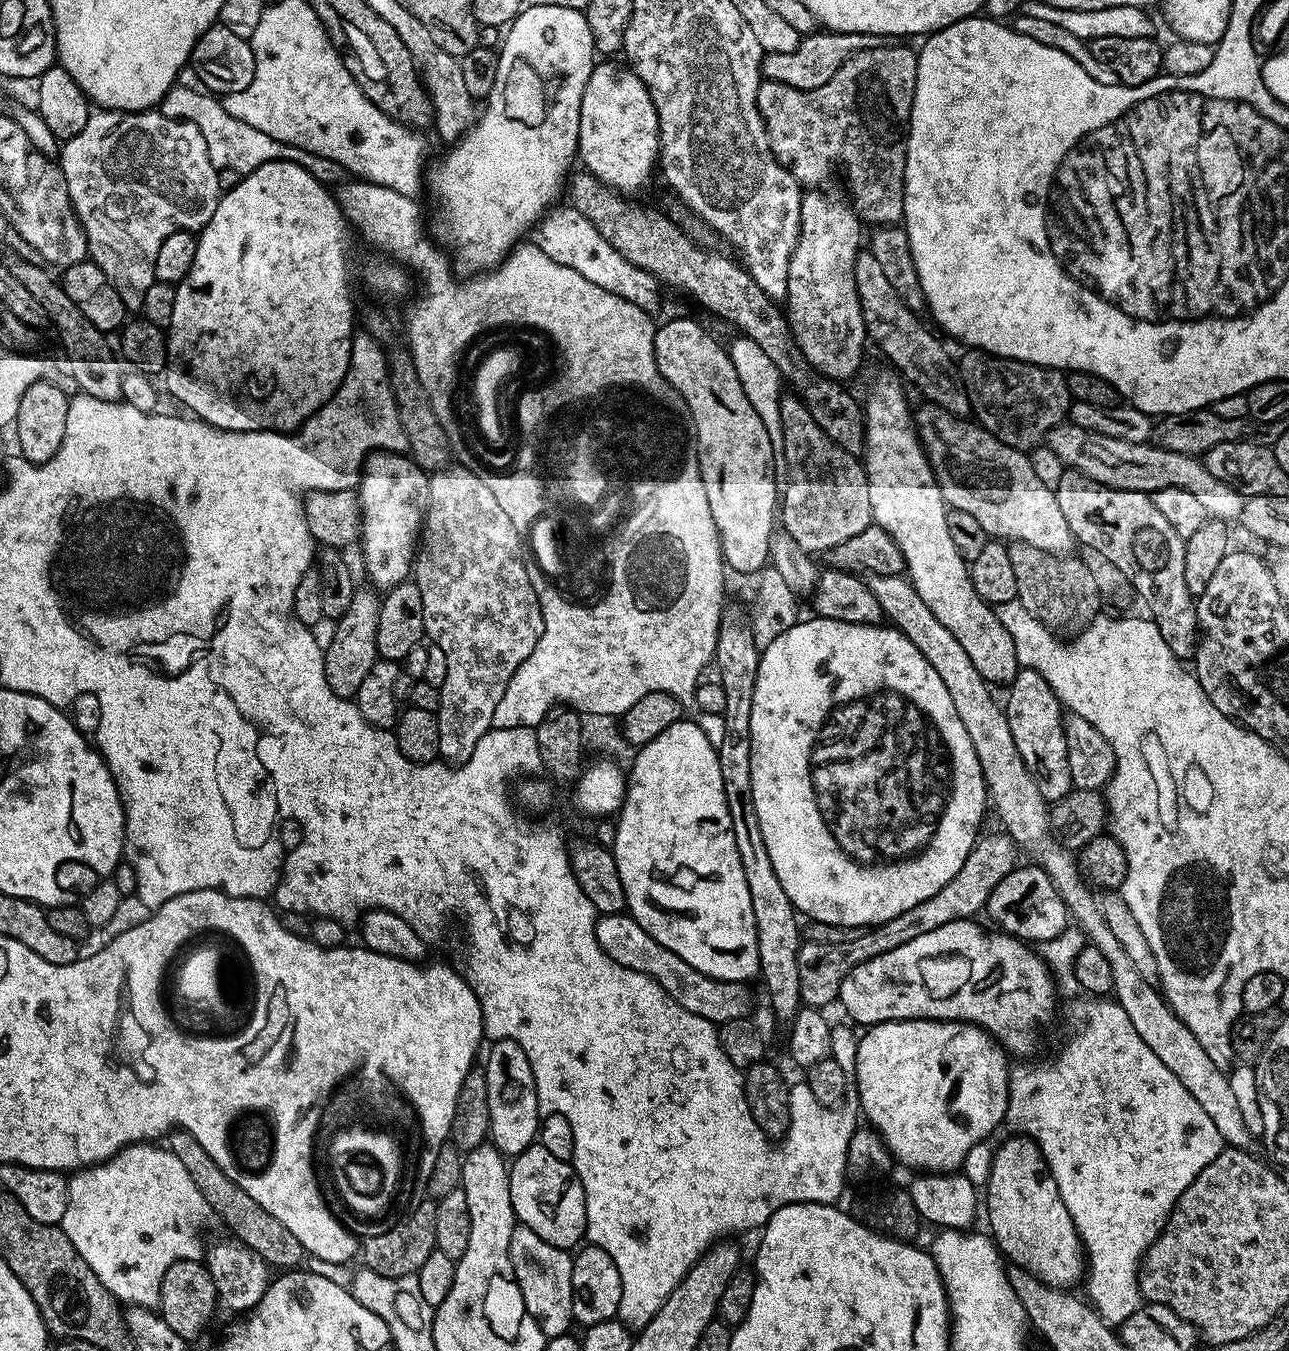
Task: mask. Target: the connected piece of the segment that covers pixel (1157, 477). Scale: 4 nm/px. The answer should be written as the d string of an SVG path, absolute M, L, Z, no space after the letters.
M1071 422L1053 426L1048 431L1047 444L1049 450L1064 463L1065 469L1081 472L1086 478L1099 484L1149 494L1163 488L1181 488L1190 490L1190 494L1202 501L1202 506L1211 519L1236 522L1242 514L1245 497L1237 488L1214 478L1214 474L1210 474L1210 470L1206 470L1206 466L1197 457L1157 448L1152 442L1135 444L1122 438L1106 438L1106 434L1082 430L1082 426Z

